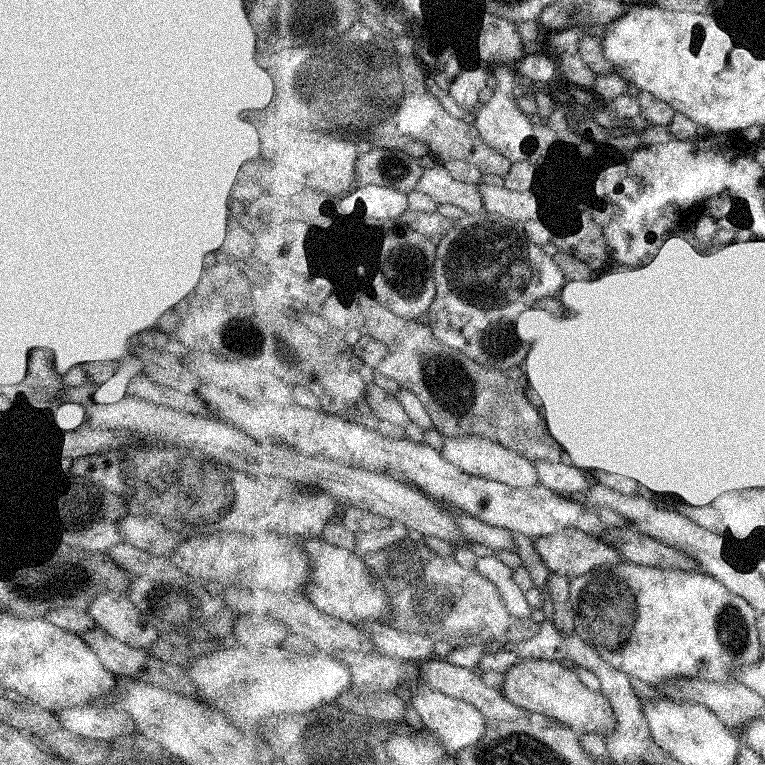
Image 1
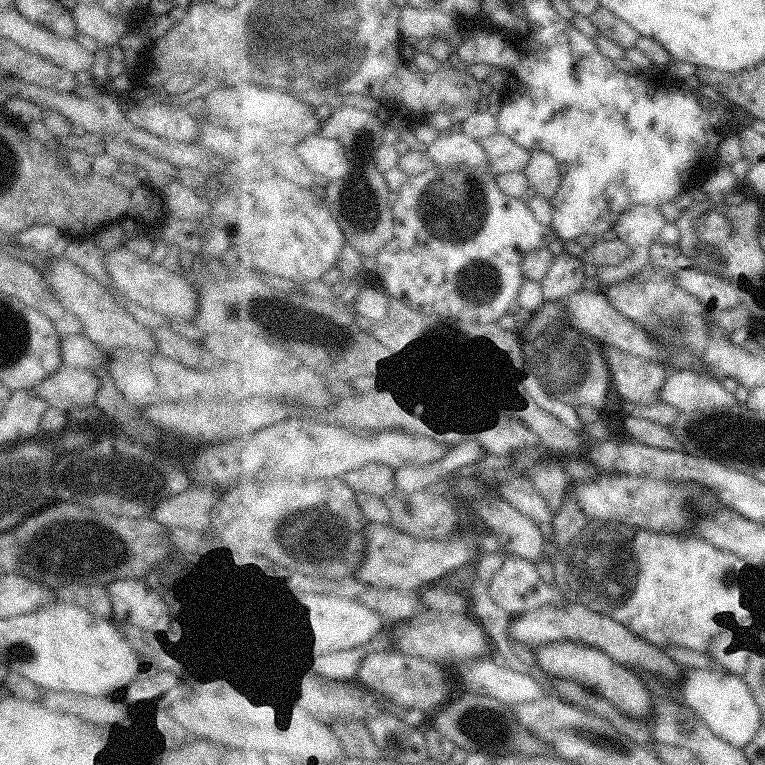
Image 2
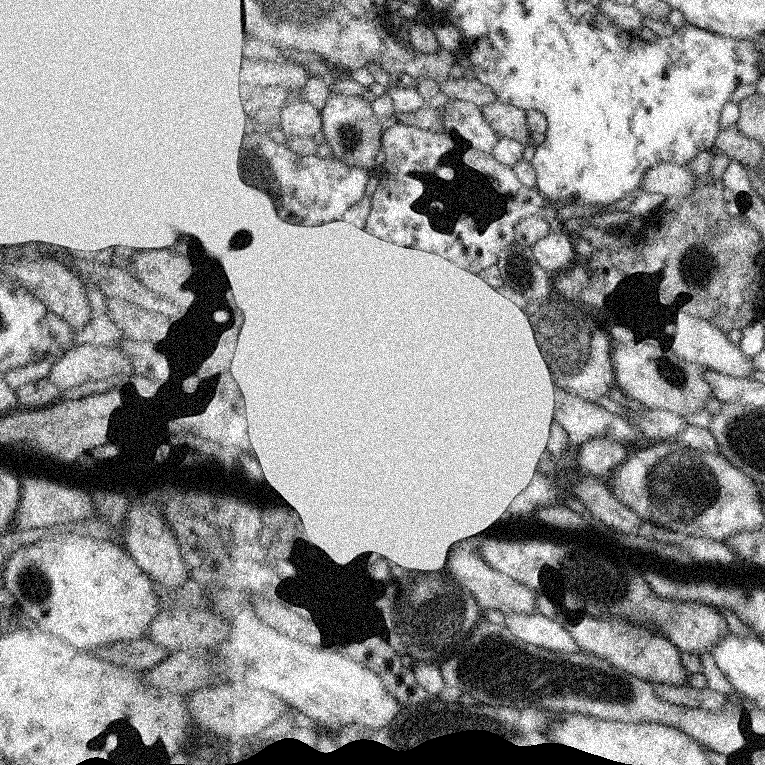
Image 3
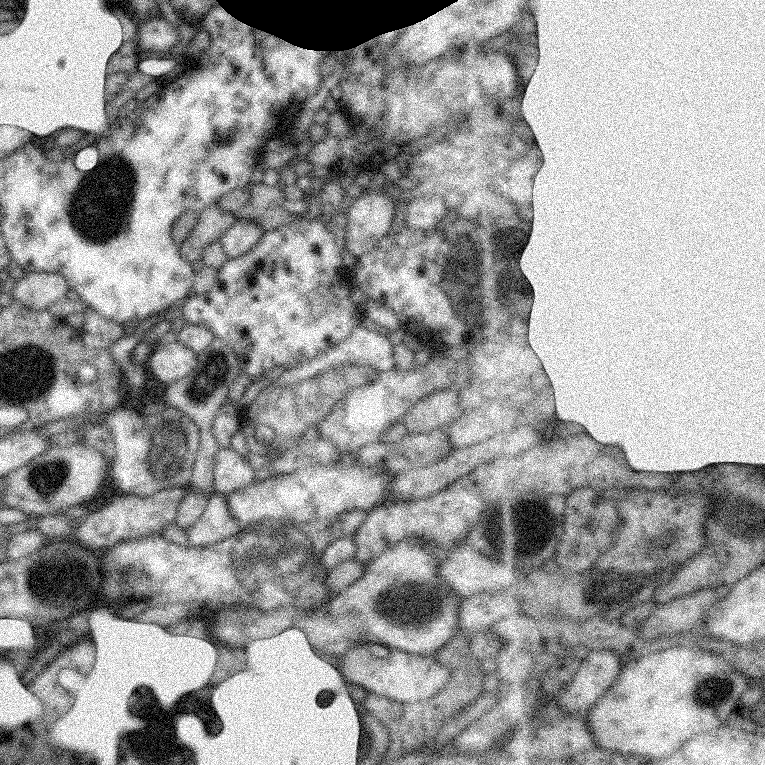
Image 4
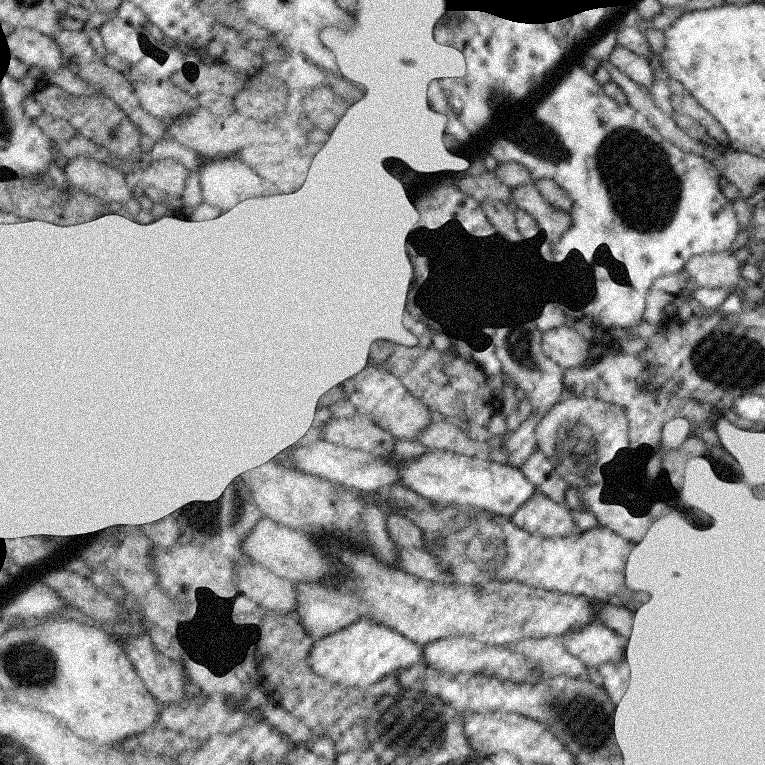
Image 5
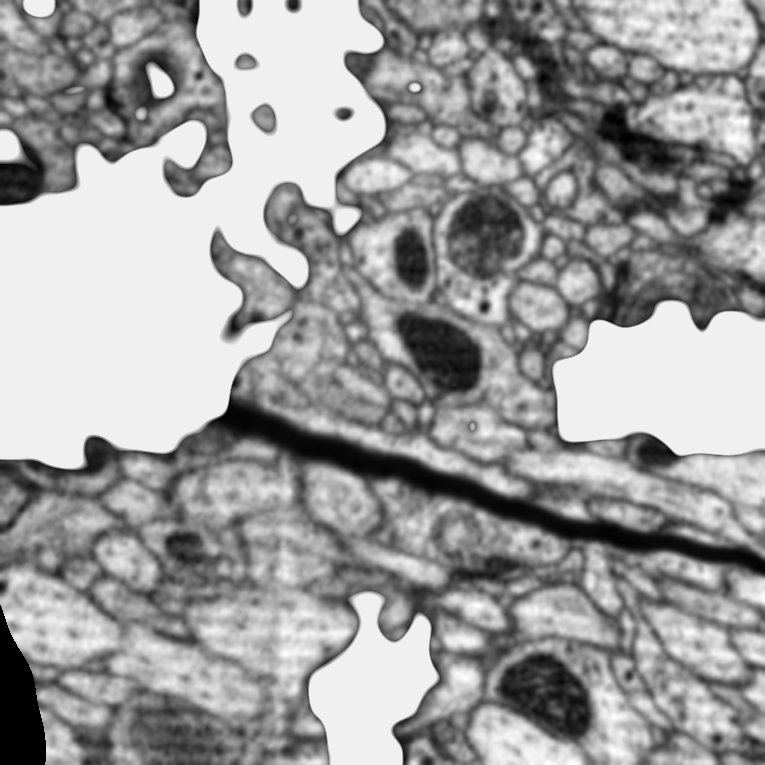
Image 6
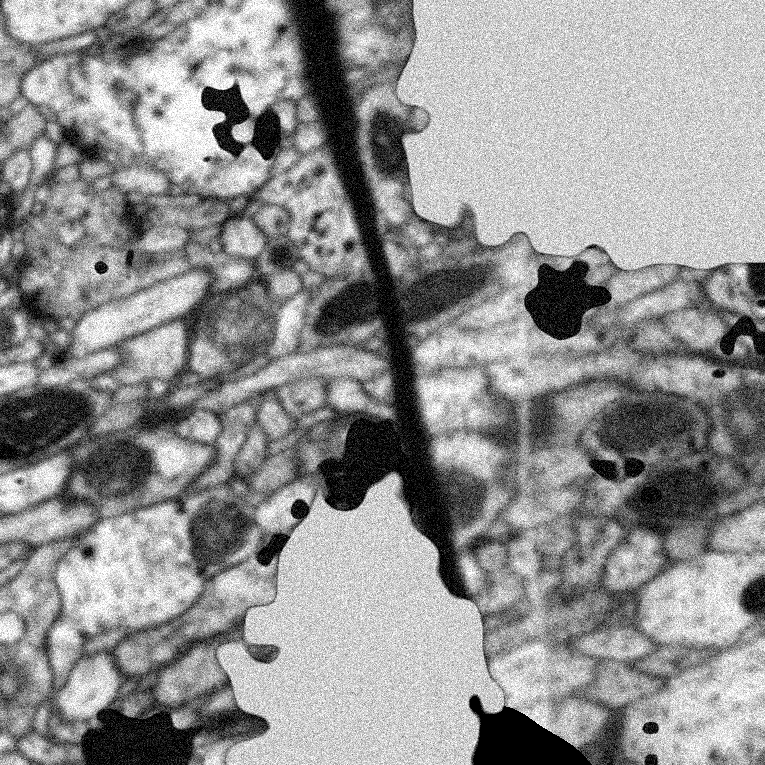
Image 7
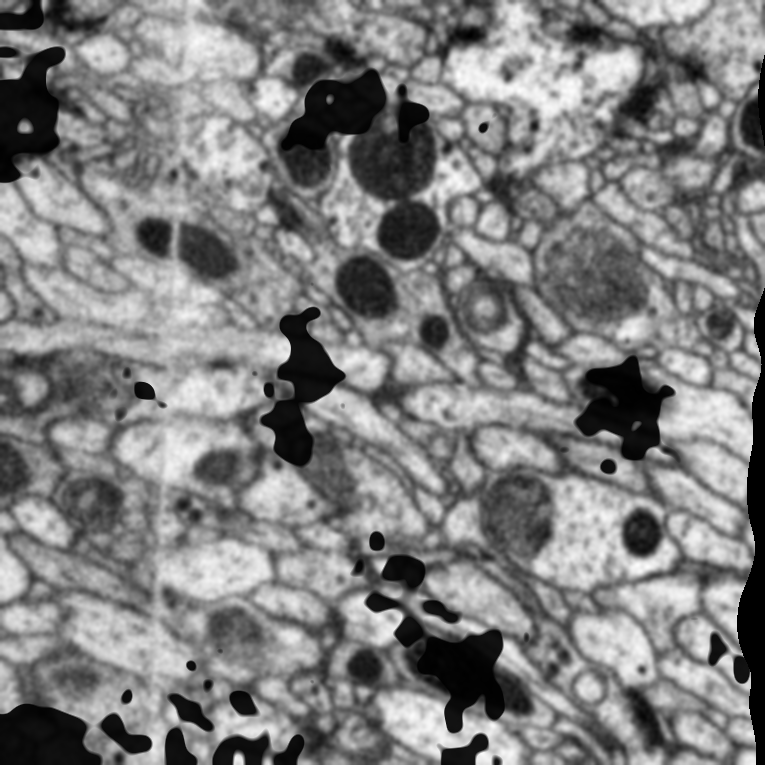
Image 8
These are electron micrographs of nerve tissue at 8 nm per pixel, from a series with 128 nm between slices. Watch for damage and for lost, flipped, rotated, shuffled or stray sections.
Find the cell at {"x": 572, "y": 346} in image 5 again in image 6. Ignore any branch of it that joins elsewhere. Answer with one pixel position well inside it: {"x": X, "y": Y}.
{"x": 579, "y": 282}

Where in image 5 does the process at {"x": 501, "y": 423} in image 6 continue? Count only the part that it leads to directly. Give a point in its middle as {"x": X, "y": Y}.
{"x": 542, "y": 517}

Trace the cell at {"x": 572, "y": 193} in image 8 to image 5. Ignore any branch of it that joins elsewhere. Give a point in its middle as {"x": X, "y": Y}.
{"x": 717, "y": 270}

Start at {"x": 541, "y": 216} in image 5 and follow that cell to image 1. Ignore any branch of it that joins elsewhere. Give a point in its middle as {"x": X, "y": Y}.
{"x": 524, "y": 206}

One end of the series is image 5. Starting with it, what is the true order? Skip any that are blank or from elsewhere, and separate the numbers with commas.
5, 4, 3, 7, 2, 8, 1, 6

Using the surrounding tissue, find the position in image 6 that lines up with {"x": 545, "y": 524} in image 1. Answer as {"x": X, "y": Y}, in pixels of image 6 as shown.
{"x": 552, "y": 503}

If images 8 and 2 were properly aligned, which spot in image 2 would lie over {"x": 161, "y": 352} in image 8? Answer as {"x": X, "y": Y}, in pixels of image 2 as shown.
{"x": 235, "y": 420}

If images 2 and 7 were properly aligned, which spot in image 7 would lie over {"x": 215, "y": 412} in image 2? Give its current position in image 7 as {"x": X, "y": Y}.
{"x": 556, "y": 363}

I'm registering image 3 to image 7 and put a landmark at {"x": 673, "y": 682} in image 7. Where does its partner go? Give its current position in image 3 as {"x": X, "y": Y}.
{"x": 108, "y": 673}

